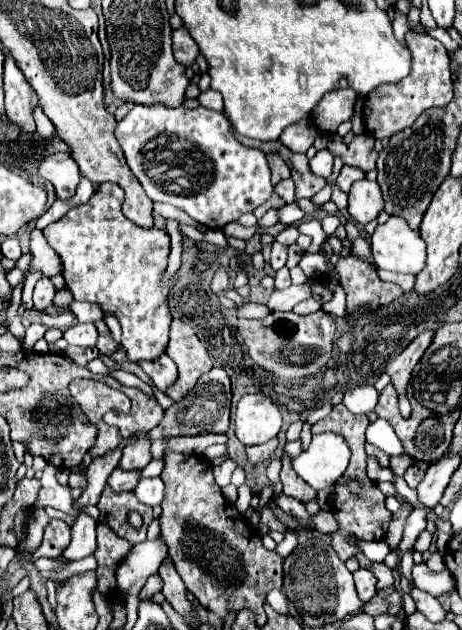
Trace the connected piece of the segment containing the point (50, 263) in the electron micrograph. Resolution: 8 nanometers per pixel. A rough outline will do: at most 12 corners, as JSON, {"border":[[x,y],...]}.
{"border":[[32,230],[34,254],[26,274],[40,268],[44,276],[60,274],[60,258],[46,244],[40,230]]}

